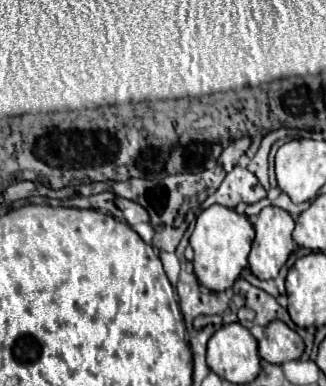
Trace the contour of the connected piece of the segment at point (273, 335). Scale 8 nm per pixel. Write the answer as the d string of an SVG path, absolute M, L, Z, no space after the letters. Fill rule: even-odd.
M272 321L264 329L264 337L260 339L258 349L264 361L280 365L298 359L304 352L304 341L284 321Z

